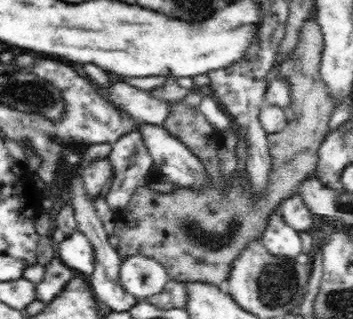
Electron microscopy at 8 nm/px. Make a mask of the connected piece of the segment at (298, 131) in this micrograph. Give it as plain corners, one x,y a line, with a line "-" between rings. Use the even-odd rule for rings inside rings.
306,20
302,26
300,40
292,52
292,56
284,62
279,62
278,77
289,80
291,87
290,100
294,108
295,119
287,123
286,128
278,134
272,134
267,139
271,156
271,170
268,174
268,186
263,196
252,199
251,184
247,176
232,174
232,186
220,192
220,182
212,182
210,190
200,192
197,188
175,186
168,193
152,190
148,183
140,185
131,196
130,202
124,209
117,211
115,216
114,234
119,238
117,253
121,259
130,255
144,255
154,257
163,264
171,280
182,282
202,282
210,285
220,285
228,280
232,261
243,251
243,248
252,240
261,238
268,217
283,200
290,198
301,185
301,182
315,172
319,159
319,146
328,132
328,121
333,113
335,101
331,91
321,80
319,71
324,41
320,25
316,20

